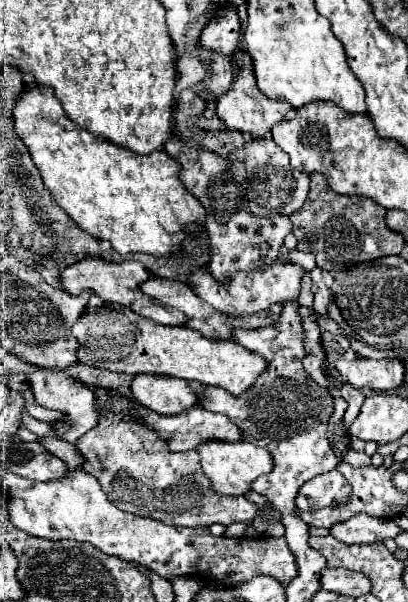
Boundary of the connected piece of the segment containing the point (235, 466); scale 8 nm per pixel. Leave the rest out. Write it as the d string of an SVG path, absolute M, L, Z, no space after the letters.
M211 439L211 441L197 445L195 451L201 457L201 469L209 477L213 489L217 493L225 493L225 495L243 495L245 491L251 489L251 483L259 475L269 473L273 467L271 465L273 457L269 457L269 451L265 451L257 445L251 445L251 443L245 443L245 441L229 443L229 441L213 441Z

